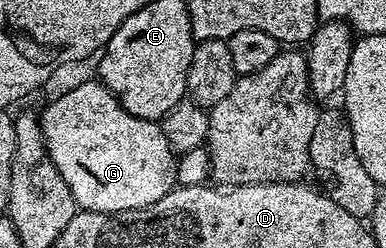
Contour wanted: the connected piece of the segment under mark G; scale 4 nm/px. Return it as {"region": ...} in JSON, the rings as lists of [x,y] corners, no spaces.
{"region":[[[91,78],[91,80],[84,81],[83,84],[76,85],[75,88],[68,89],[67,92],[60,93],[43,112],[40,112],[40,119],[42,121],[46,152],[52,158],[56,170],[60,170],[60,178],[64,178],[64,182],[68,182],[68,186],[72,190],[74,203],[79,209],[88,212],[127,212],[128,210],[143,208],[144,206],[152,206],[152,202],[160,202],[160,198],[164,198],[164,194],[168,194],[175,188],[176,153],[170,148],[168,139],[164,136],[161,123],[152,120],[141,120],[132,114],[128,114],[128,110],[124,110],[124,106],[120,106],[117,98],[97,79]]]}

